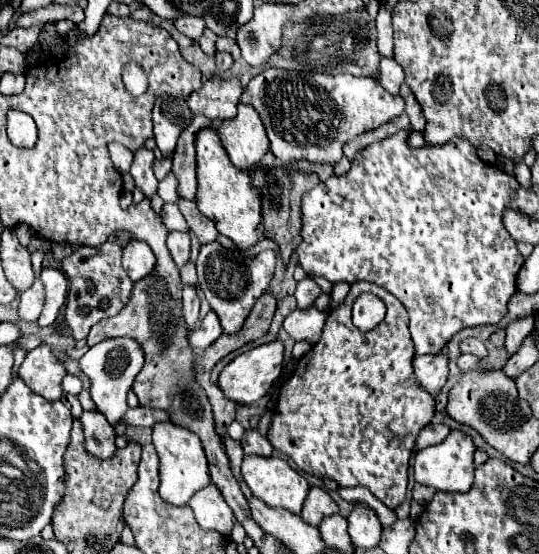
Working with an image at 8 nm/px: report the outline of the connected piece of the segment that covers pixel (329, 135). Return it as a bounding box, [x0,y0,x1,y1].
[241,67,405,163]

